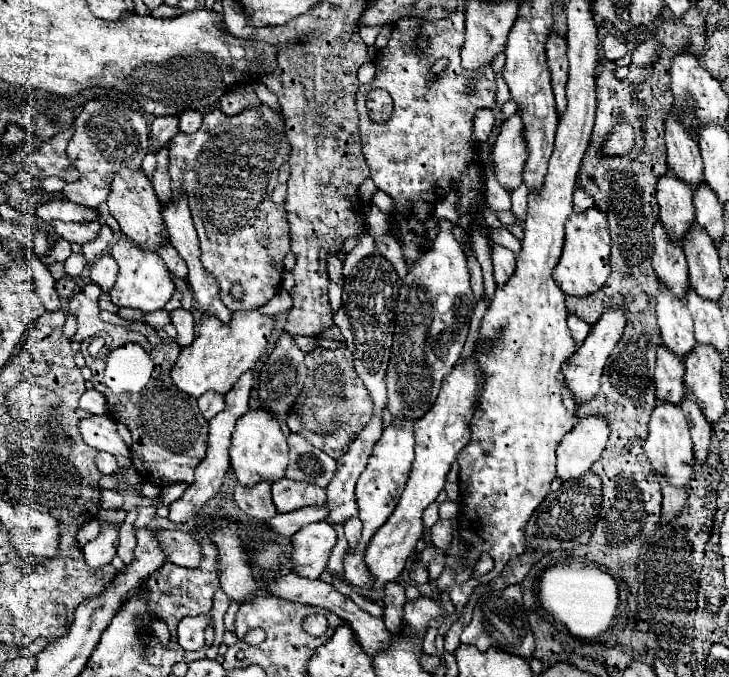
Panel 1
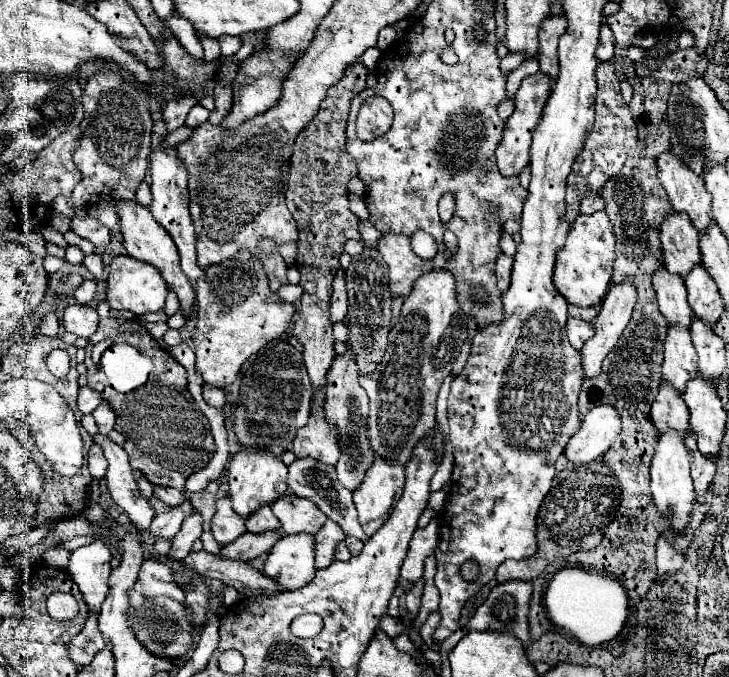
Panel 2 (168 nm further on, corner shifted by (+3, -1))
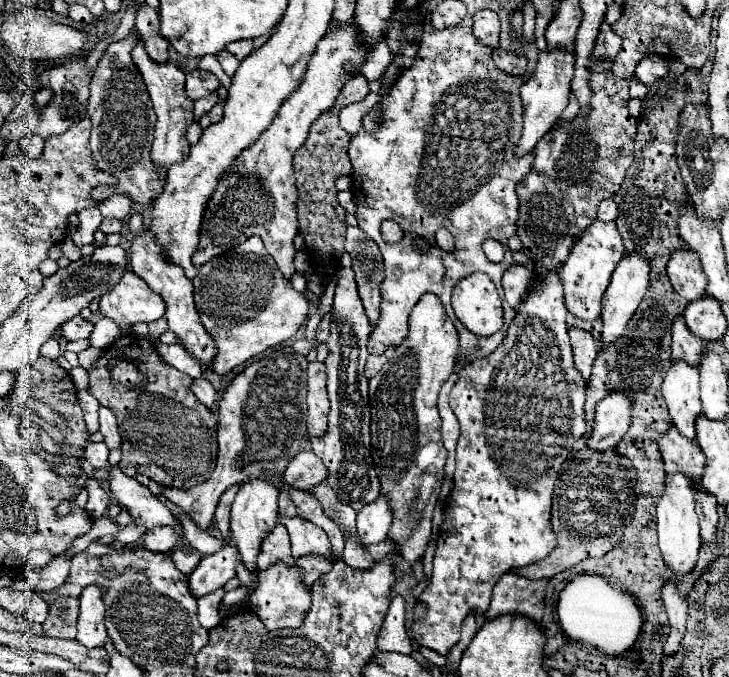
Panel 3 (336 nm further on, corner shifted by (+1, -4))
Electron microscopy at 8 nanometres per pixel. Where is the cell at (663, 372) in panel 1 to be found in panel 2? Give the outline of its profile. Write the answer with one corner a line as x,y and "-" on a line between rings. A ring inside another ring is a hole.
662,381
656,401
652,403
650,419
652,419
658,435
662,435
662,431
670,431
670,429
678,429
678,431
682,431
682,435
686,435
686,431
692,433
686,403
682,401
682,395
676,393
666,381

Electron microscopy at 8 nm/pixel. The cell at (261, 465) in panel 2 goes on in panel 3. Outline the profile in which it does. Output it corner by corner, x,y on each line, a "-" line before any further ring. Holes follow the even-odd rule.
250,478
246,482
240,484
240,490
234,498
232,504
232,520
230,520
230,528
232,528
232,538
236,542
236,546
240,548
242,554
242,562
246,564
248,570
256,570
256,554
260,550
260,542
264,538
264,534
268,534
268,530
272,530
272,524
276,524
278,518
278,486
272,484
266,478

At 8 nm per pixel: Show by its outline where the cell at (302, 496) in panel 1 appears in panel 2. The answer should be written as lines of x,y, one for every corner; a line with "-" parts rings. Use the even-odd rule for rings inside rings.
280,497
276,503
272,503
272,513
278,517
284,533
316,533
326,523
326,515
302,497

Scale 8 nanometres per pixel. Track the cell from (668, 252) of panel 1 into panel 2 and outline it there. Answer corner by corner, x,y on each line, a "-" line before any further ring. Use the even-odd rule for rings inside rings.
664,267
654,275
654,289
658,295
658,309
664,319
670,323
678,323
682,327
690,327
692,311
686,301
686,287
684,279
678,275
668,273

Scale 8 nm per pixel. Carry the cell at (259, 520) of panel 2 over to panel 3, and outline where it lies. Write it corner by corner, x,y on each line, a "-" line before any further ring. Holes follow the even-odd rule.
276,524
276,526
266,534
266,538
262,540
262,546
260,546
256,564
258,564
258,570
266,570
270,564
274,564
274,562
278,562
278,560
282,560
282,562
286,562
286,564
292,564
288,530
284,530
282,524

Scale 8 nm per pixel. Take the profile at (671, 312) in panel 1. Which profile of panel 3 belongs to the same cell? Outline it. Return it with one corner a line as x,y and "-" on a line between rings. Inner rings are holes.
674,360
662,382
662,394
668,404
672,424
688,438
696,436
694,420
702,412
698,366
686,360

